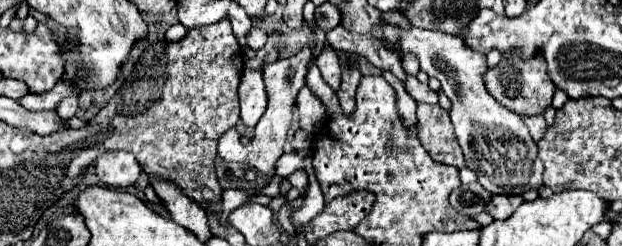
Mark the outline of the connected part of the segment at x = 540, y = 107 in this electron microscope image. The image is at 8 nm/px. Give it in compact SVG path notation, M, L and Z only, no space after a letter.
M506 55L502 57L500 65L490 69L484 75L488 93L502 103L508 111L520 115L520 117L532 117L532 115L542 115L550 105L552 105L552 97L554 97L554 85L550 83L548 75L546 75L546 63L542 63L542 59L534 57L530 61L522 61L520 57L514 55Z

